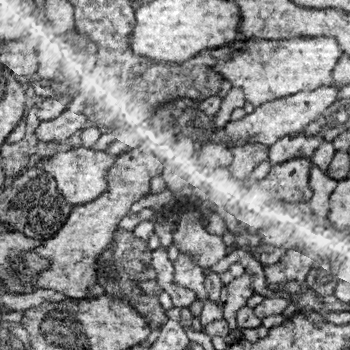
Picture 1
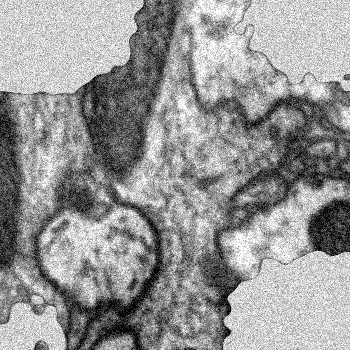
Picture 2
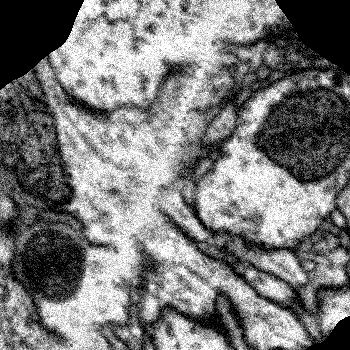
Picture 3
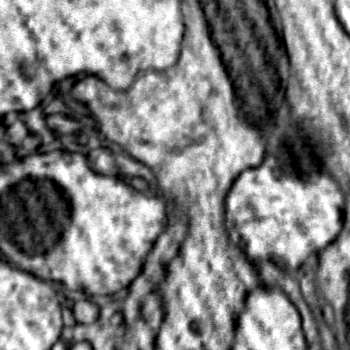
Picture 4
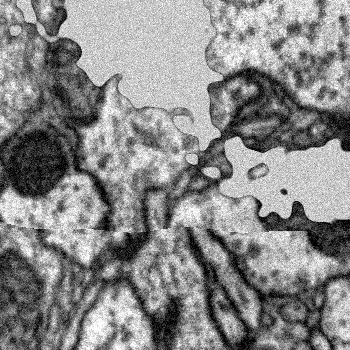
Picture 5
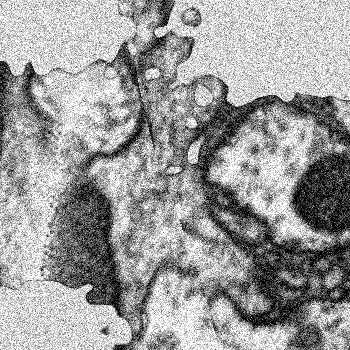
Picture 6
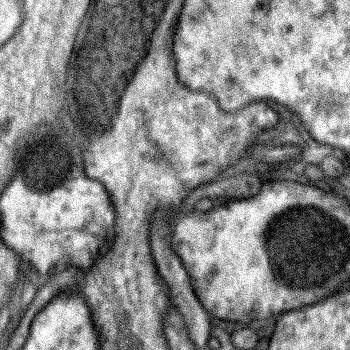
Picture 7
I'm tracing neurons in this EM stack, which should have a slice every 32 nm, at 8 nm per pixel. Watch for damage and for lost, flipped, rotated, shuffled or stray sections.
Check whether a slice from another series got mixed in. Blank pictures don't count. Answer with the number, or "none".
1

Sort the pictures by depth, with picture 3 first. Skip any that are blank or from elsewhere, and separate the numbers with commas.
3, 5, 7, 4, 6, 2

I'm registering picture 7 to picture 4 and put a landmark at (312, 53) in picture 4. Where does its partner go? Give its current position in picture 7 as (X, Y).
(43, 60)

